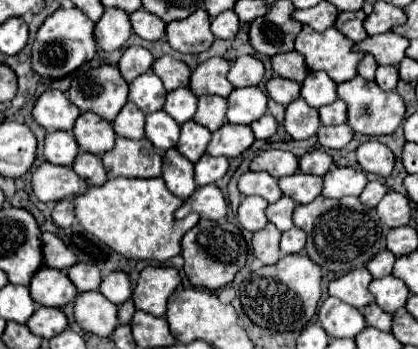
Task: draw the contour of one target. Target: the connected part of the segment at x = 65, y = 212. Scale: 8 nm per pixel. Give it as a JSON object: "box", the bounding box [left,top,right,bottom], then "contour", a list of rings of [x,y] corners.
{"box":[53,199,75,227],"contour":[[[69,199],[59,201],[57,207],[53,209],[53,221],[55,221],[59,227],[69,227],[69,225],[73,225],[73,221],[75,221],[73,201],[69,201]]]}

